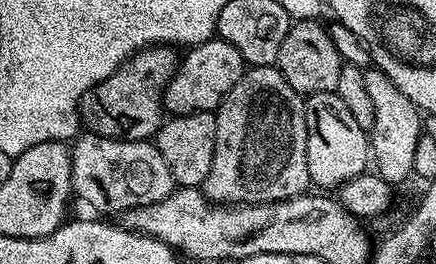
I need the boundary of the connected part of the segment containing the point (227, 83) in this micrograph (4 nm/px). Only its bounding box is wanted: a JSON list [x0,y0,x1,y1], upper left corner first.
[163,38,247,116]

